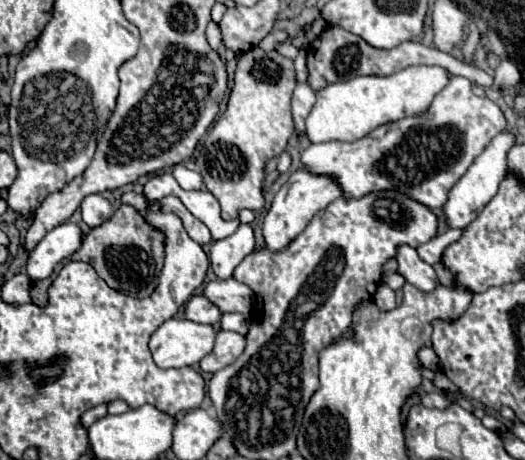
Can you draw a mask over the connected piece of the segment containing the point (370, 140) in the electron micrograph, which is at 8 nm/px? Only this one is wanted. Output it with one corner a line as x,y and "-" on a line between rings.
453,76
427,112
383,124
357,142
311,144
301,154
301,164
311,174
333,178
341,186
345,200
397,188
407,198
437,210
447,202
453,184
507,124
499,106
489,98
475,96
471,86
467,78

